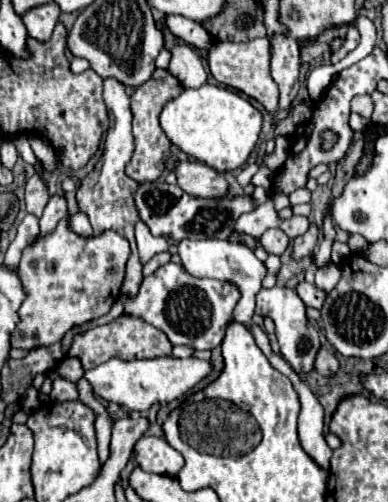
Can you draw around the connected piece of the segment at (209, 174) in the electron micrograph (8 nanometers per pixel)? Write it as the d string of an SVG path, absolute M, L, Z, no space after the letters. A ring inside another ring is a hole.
M178 162L174 168L178 176L178 186L196 198L212 198L220 200L220 196L228 196L226 178L214 168L202 162Z

